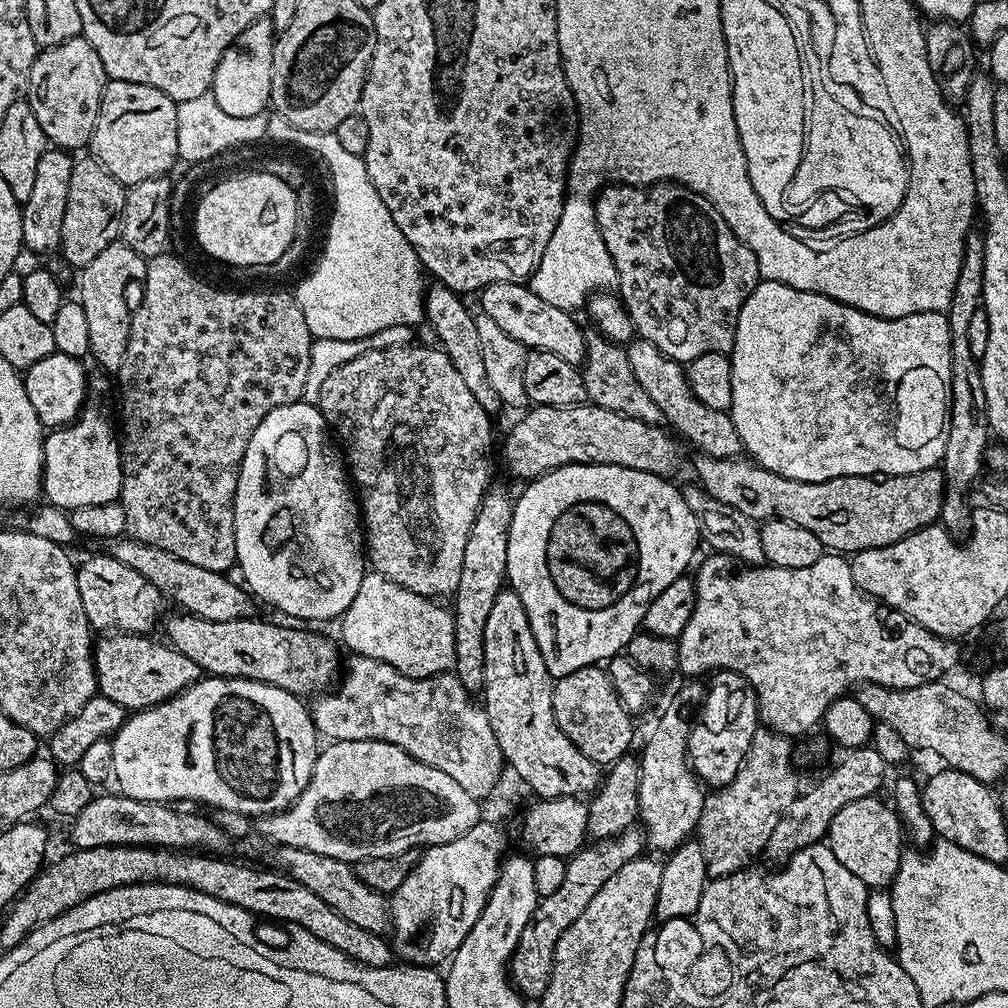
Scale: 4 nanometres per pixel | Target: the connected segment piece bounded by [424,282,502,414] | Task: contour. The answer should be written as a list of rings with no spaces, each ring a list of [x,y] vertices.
[[[433,283],[424,293],[424,320],[432,327],[432,332],[437,336],[439,347],[454,362],[454,370],[458,370],[462,382],[474,394],[478,406],[489,414],[496,414],[502,408],[498,393],[486,374],[486,365],[482,363],[482,346],[478,343],[478,326],[476,316],[463,304],[461,293],[452,292],[445,284]]]

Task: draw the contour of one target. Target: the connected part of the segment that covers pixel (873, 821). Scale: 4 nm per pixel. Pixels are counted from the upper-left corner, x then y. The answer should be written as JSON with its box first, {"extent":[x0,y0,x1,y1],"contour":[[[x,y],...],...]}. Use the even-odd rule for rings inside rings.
{"extent":[826,796,904,890],"contour":[[[864,796],[847,803],[831,819],[826,837],[826,843],[838,862],[872,890],[882,890],[891,885],[904,853],[900,818],[893,807],[879,800],[876,796]]]}

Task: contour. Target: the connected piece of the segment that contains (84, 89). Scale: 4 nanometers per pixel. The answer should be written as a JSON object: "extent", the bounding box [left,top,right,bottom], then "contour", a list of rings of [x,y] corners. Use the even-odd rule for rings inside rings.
{"extent":[26,35,105,150],"contour":[[[83,35],[37,51],[34,66],[30,66],[26,99],[49,145],[73,150],[91,141],[105,83],[102,58],[98,58],[98,50]]]}

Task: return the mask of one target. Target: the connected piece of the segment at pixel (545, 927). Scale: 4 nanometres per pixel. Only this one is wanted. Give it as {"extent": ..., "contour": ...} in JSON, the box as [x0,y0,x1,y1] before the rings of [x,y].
{"extent":[510,827,645,998],"contour":[[[639,827],[627,828],[621,836],[610,836],[607,840],[597,840],[567,857],[564,866],[564,877],[558,885],[558,890],[549,896],[541,896],[534,914],[526,922],[522,930],[522,938],[518,938],[518,946],[514,950],[510,961],[510,979],[521,997],[539,998],[546,990],[548,978],[552,973],[554,962],[554,946],[558,944],[558,938],[564,933],[586,906],[594,899],[594,894],[610,882],[612,875],[626,862],[636,859],[645,849],[644,833]]]}

